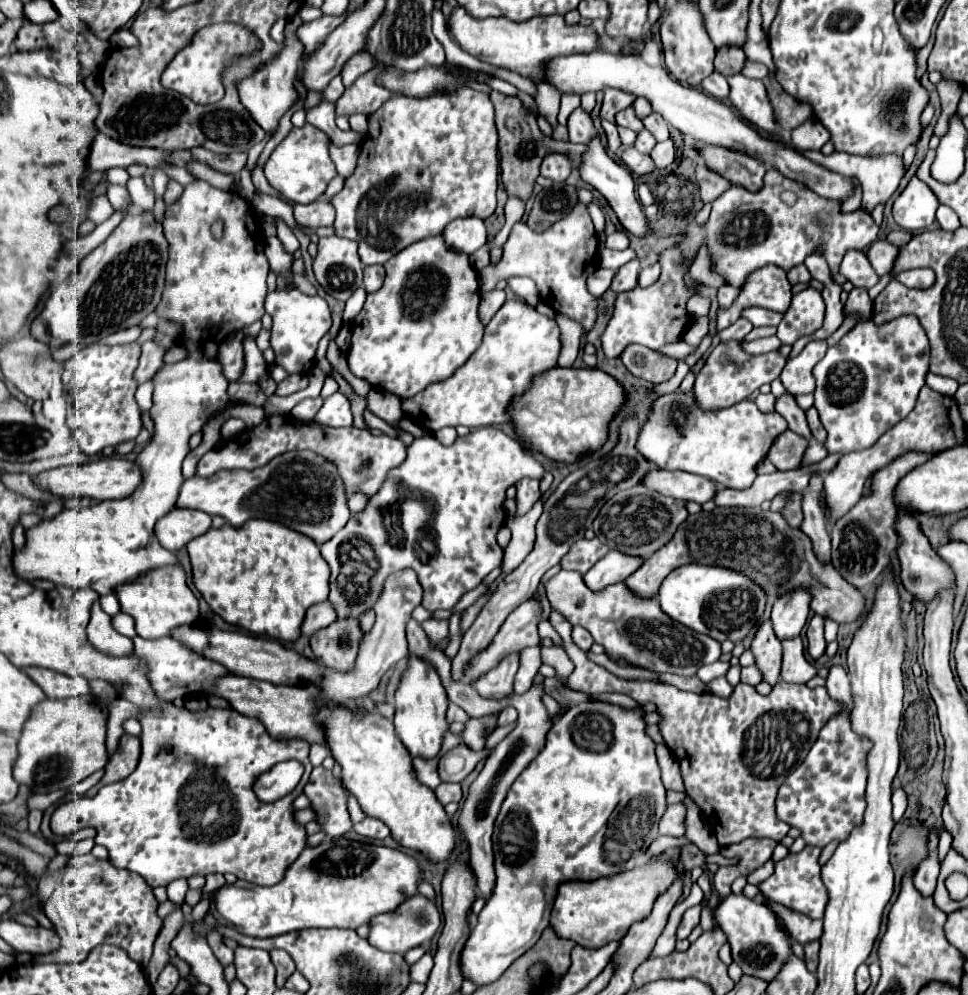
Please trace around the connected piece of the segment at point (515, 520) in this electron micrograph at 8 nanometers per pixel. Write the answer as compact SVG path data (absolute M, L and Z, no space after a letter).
M538 499L524 517L510 517L506 521L506 525L512 531L512 539L510 539L508 547L504 549L504 563L502 563L504 573L514 571L514 567L518 567L526 559L526 555L532 551L534 527L536 527L536 521L540 515L542 515L542 499Z

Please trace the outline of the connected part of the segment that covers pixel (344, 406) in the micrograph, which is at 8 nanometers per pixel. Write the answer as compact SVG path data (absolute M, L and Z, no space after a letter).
M342 393L330 395L328 399L324 399L324 405L318 411L316 421L324 423L326 427L348 427L348 425L352 425L350 401Z

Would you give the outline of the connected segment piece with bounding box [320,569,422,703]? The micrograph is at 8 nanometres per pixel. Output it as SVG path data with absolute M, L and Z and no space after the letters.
M402 569L402 571L396 571L396 573L388 575L386 581L384 581L382 593L380 593L380 597L374 605L376 623L374 623L372 631L362 639L356 669L352 673L330 673L330 677L326 677L320 683L322 693L328 699L334 699L338 703L348 703L348 701L364 697L372 689L376 689L382 675L392 665L396 665L400 659L408 657L408 641L406 641L404 627L406 627L406 623L412 615L412 609L416 605L420 605L420 601L422 601L422 587L420 587L420 583L416 579L416 573L412 569Z

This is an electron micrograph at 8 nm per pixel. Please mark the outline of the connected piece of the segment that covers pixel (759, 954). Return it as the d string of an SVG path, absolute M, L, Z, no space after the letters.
M730 893L718 907L716 907L716 925L726 933L728 943L732 947L732 957L734 961L742 967L746 975L756 975L760 979L772 979L776 971L784 965L784 959L788 957L790 951L790 941L788 937L778 929L774 913L744 895L734 895Z

